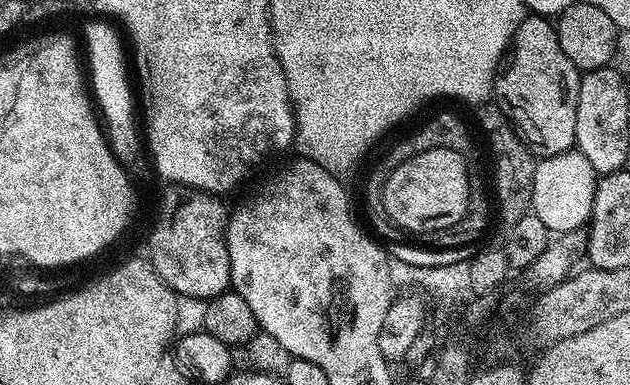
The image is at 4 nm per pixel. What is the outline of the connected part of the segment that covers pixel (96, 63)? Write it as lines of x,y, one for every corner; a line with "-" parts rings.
96,17
87,21
83,26
83,36
85,38
83,44
86,55
87,52
89,54
89,58
87,57
89,88
94,103
102,116
105,135
111,152
124,167
133,168
133,165
141,158
143,138
140,127
139,130
137,128
135,118
135,108
137,112
137,100
136,97
135,100
133,98
135,92
132,83
130,86
127,76
127,68
129,72
129,58
128,55
127,58
125,56
127,48
122,33
117,32
118,27
108,19

